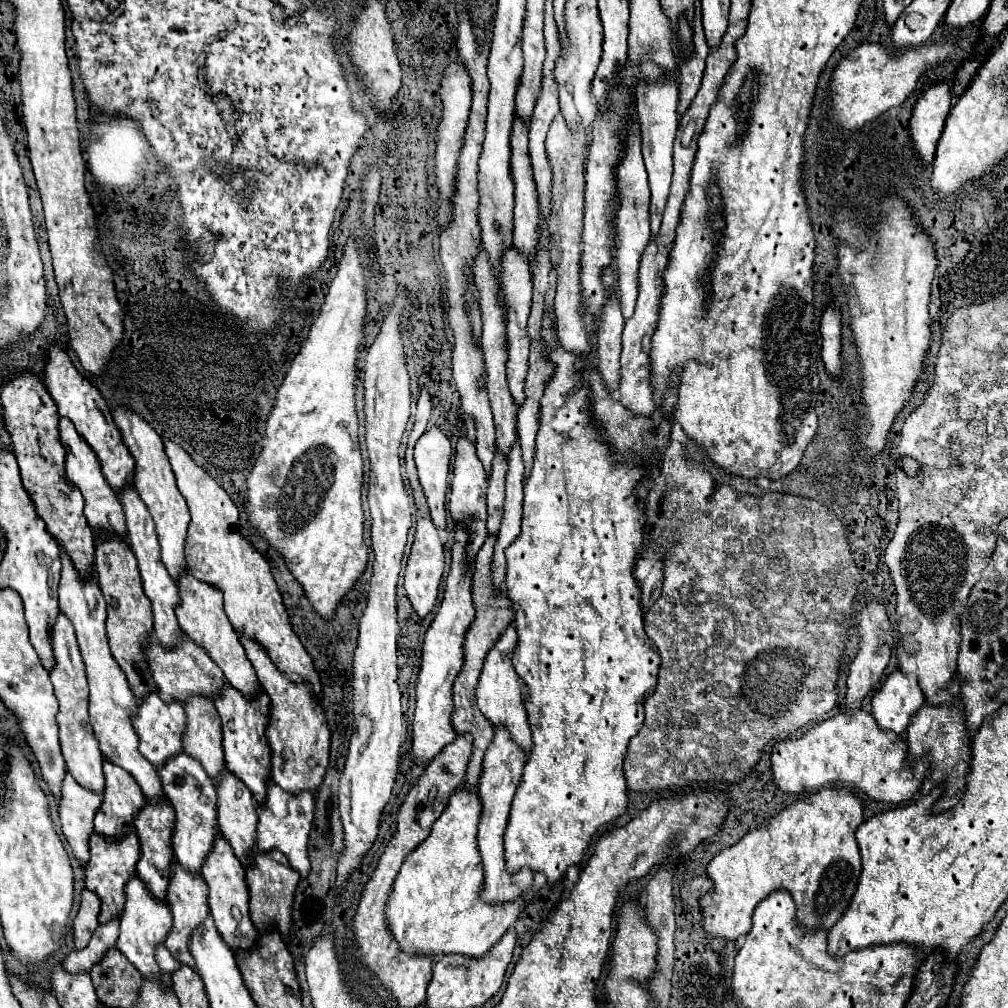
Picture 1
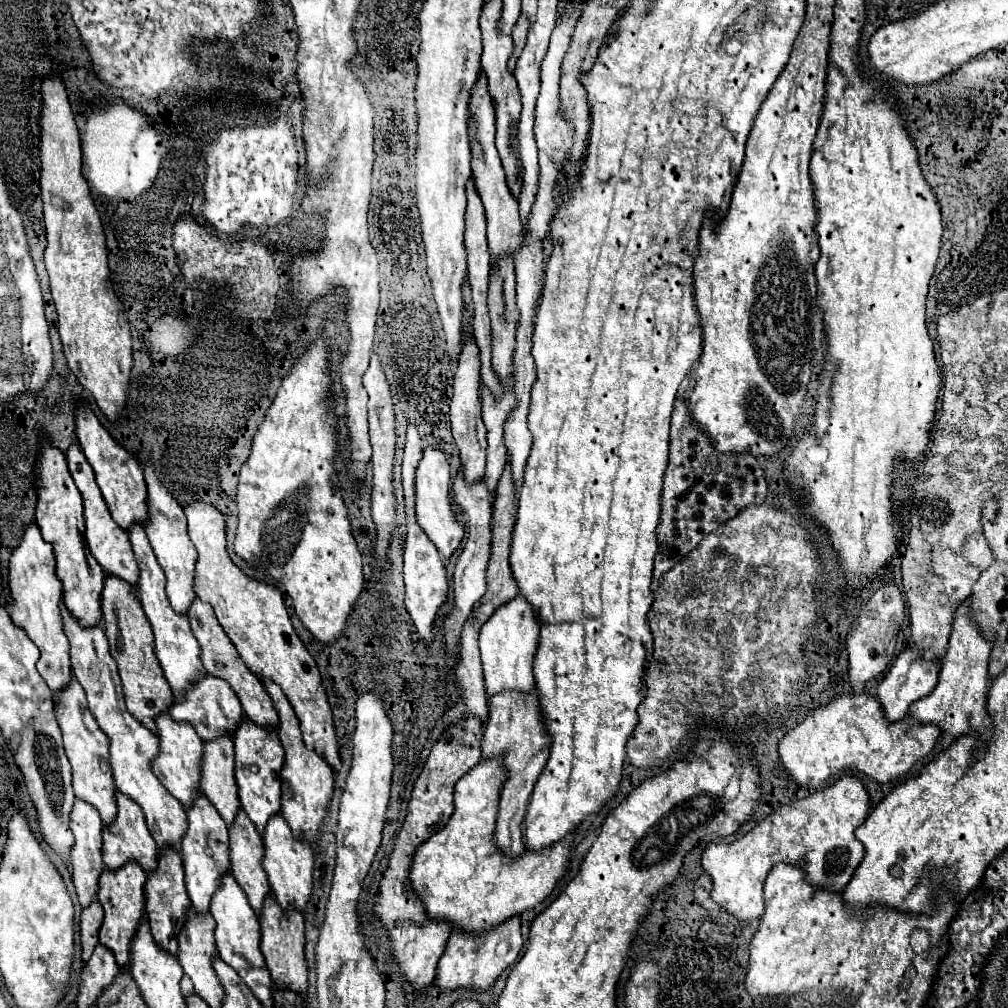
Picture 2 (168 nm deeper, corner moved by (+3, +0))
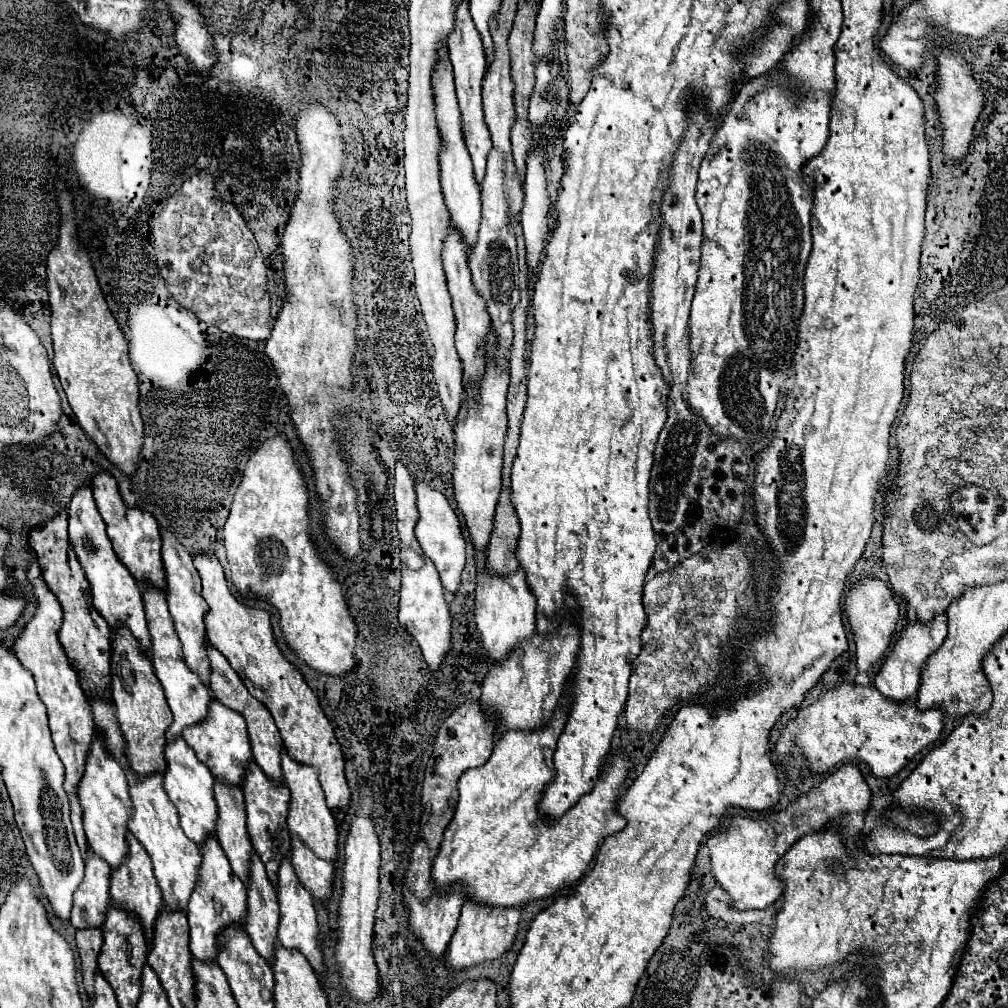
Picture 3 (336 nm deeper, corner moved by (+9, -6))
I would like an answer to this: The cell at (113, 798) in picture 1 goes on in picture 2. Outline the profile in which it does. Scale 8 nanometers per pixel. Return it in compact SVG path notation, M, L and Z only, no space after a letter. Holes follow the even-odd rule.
M117 794L117 806L119 806L119 814L117 814L115 822L111 826L103 828L103 860L105 860L105 866L109 870L119 870L121 866L125 866L131 860L131 862L137 862L145 872L153 872L157 868L159 852L157 852L157 846L149 834L149 828L145 824L141 808L133 800L125 798L123 794Z

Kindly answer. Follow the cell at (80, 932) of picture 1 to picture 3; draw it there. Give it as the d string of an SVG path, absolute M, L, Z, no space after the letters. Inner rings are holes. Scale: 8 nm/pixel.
M81 928L77 930L77 948L81 958L81 972L83 972L83 986L89 996L93 996L93 978L97 972L97 956L101 950L103 938L99 928Z

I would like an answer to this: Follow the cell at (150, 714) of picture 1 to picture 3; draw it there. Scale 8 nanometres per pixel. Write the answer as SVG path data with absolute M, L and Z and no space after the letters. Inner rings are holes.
M175 738L165 744L165 762L167 762L167 768L163 772L163 788L179 812L185 834L195 844L201 844L205 836L215 834L215 820L217 820L217 806L213 800L213 780L215 778L211 770L199 762L195 752L187 746L183 738Z

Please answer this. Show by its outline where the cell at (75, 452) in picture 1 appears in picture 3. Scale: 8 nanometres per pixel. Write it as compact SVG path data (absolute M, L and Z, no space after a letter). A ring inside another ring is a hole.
M87 484L77 486L73 492L71 504L69 504L69 540L75 548L77 560L83 566L83 572L91 584L91 598L93 606L101 612L105 620L109 620L109 626L115 628L121 622L129 626L133 636L139 640L143 650L149 650L149 632L147 632L147 622L145 622L145 612L143 612L143 600L141 600L141 588L133 574L119 562L117 554L113 552L111 540L105 534L105 522L95 506L91 488Z

